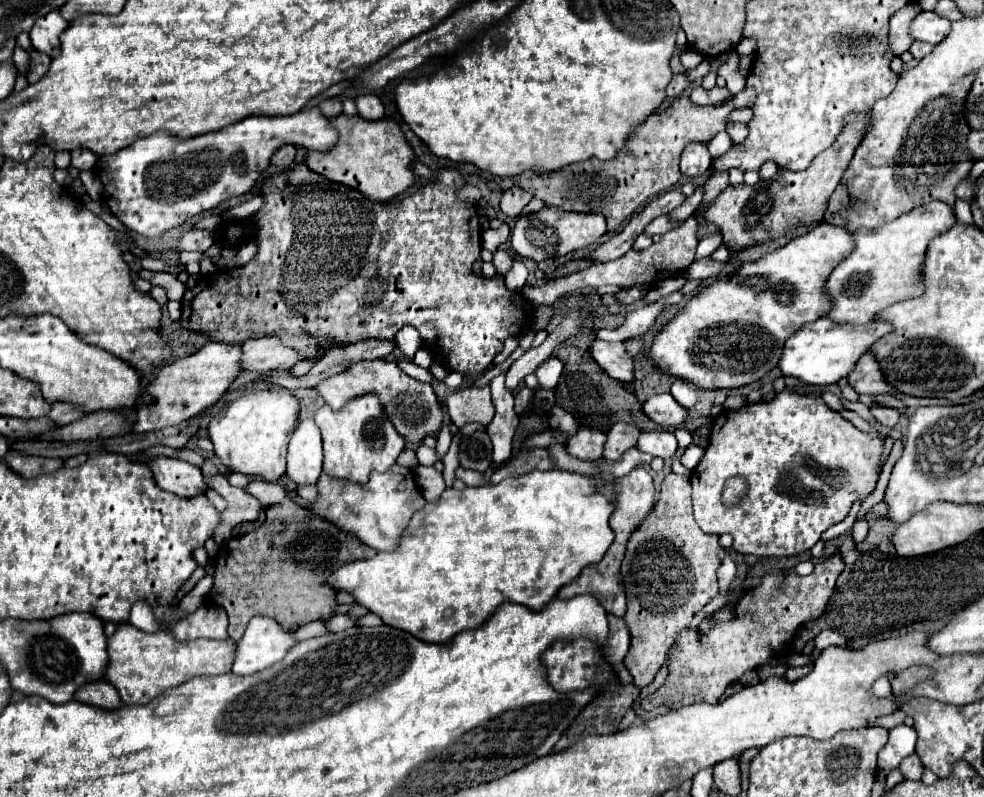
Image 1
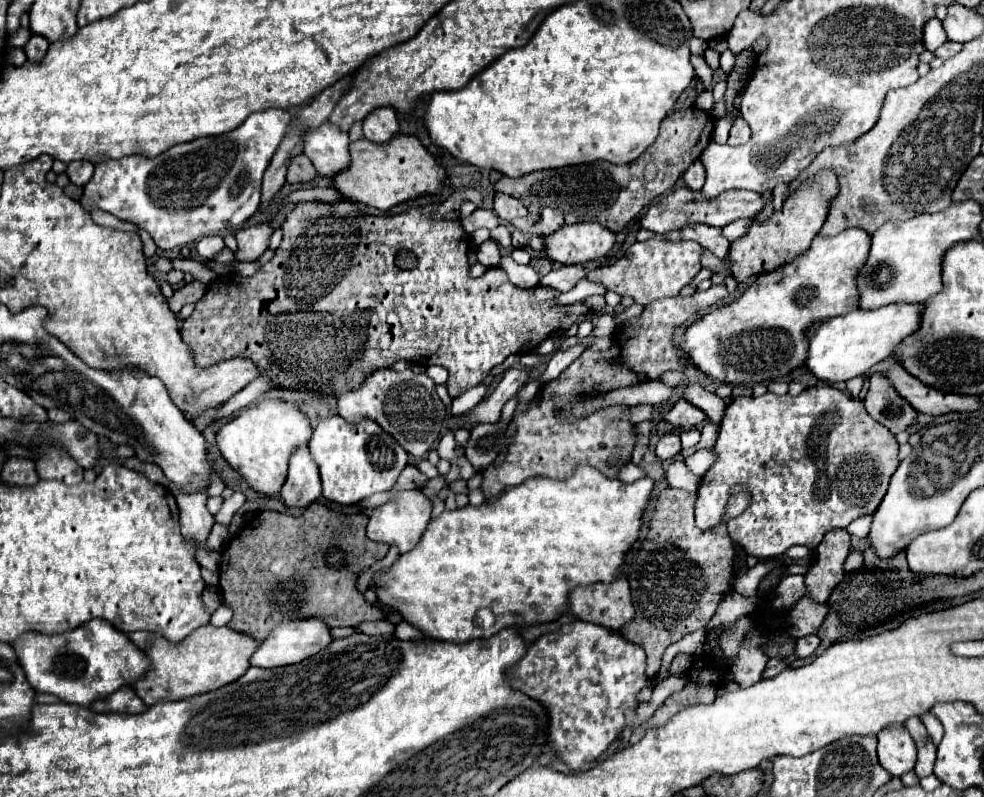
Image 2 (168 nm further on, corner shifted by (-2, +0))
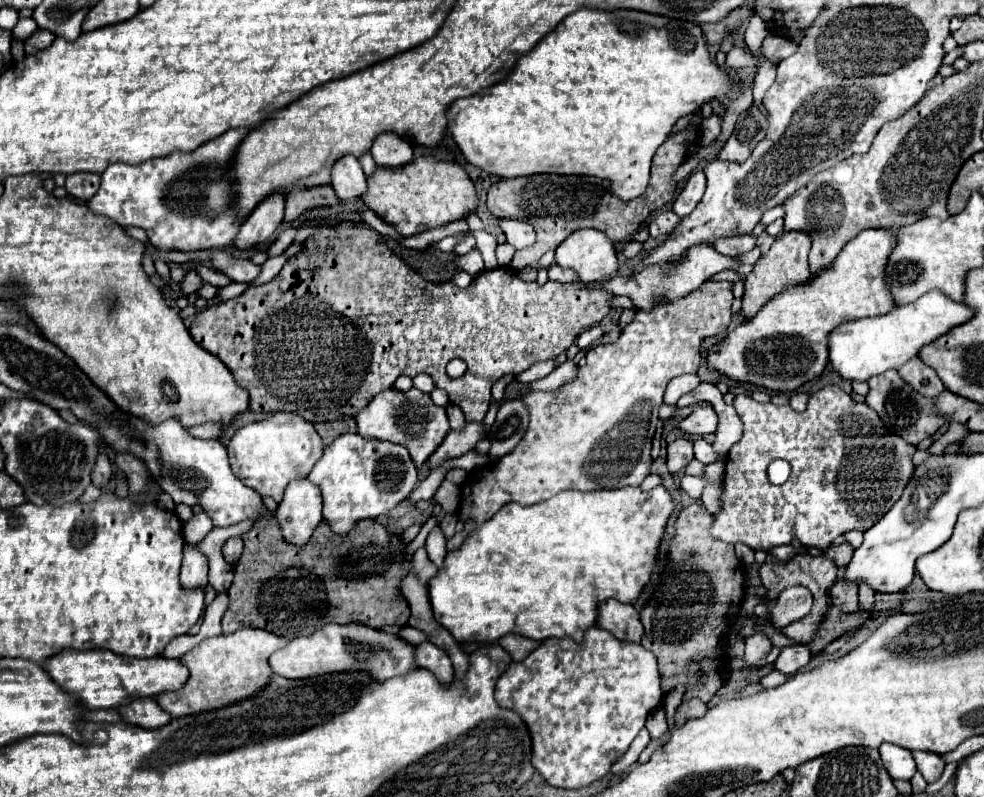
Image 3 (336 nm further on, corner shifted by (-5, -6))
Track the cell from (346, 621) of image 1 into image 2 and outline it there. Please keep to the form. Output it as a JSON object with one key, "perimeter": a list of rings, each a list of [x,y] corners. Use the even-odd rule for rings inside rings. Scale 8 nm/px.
{"perimeter":[[[375,620],[375,622],[361,622],[357,626],[353,626],[357,632],[363,634],[393,634],[393,624],[387,620]]]}

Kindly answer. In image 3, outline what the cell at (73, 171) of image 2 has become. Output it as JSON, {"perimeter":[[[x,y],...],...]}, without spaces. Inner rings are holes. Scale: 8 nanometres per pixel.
{"perimeter":[[[76,172],[66,176],[66,192],[80,200],[90,200],[100,188],[100,176],[88,172]]]}

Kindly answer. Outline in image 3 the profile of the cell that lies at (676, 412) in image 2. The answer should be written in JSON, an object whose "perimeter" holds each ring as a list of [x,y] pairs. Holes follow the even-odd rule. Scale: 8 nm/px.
{"perimeter":[[[694,406],[694,412],[680,422],[680,428],[688,434],[714,434],[718,428],[718,416],[712,406]]]}

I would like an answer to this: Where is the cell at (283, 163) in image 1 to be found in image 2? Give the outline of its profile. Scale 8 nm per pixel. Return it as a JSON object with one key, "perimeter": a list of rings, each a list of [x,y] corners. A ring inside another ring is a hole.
{"perimeter":[[[305,154],[293,156],[289,162],[289,170],[287,170],[287,182],[307,182],[311,178],[315,178],[315,168],[311,164],[311,160]]]}

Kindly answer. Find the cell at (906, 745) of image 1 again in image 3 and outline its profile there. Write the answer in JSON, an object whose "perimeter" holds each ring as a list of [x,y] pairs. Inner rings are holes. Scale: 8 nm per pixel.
{"perimeter":[[[882,744],[878,748],[880,758],[884,768],[888,770],[888,774],[892,778],[900,778],[900,780],[910,780],[916,772],[916,764],[912,758],[912,752],[902,748],[902,746],[894,746],[894,744]]]}

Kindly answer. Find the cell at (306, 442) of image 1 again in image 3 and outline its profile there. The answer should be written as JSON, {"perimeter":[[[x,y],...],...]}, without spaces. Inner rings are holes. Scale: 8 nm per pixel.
{"perimeter":[[[294,480],[284,490],[284,500],[274,514],[288,544],[304,546],[322,522],[322,496],[310,480]]]}

